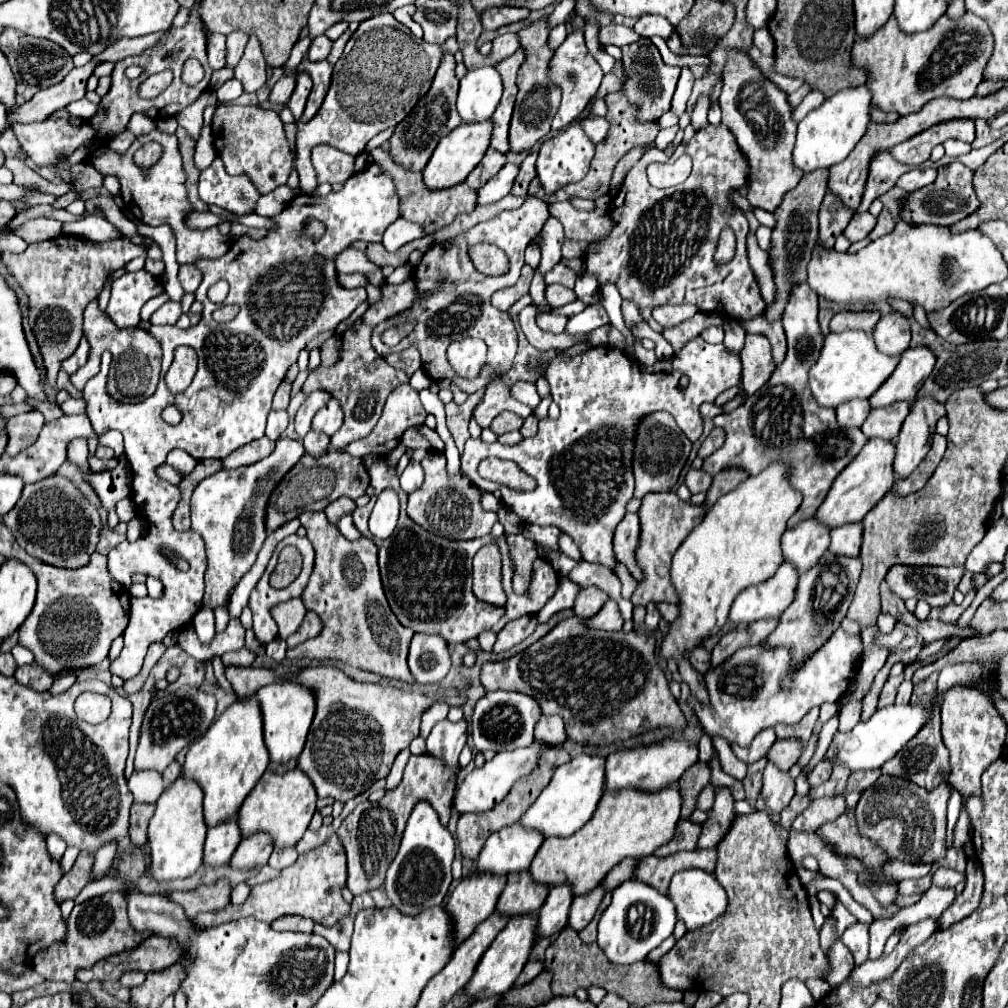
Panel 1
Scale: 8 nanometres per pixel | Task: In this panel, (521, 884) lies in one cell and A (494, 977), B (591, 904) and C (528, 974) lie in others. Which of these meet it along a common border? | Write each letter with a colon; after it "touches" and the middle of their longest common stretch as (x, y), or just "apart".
A: touches (524, 913)
B: apart
C: apart

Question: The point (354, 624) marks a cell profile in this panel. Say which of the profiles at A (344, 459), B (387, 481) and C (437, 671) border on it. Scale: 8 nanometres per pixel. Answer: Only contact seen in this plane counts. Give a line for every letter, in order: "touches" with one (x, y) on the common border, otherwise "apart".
A: touches (309, 510)
B: touches (383, 588)
C: touches (407, 664)

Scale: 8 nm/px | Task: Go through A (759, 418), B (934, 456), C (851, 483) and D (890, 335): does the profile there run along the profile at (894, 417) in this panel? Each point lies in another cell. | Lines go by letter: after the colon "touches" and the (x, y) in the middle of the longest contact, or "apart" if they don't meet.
A: touches (864, 433)
B: apart
C: touches (882, 438)
D: apart

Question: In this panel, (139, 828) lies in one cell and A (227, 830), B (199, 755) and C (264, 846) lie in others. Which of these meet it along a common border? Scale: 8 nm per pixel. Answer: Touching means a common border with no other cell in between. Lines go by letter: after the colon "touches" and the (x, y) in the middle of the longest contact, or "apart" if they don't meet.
A: apart
B: apart
C: apart

